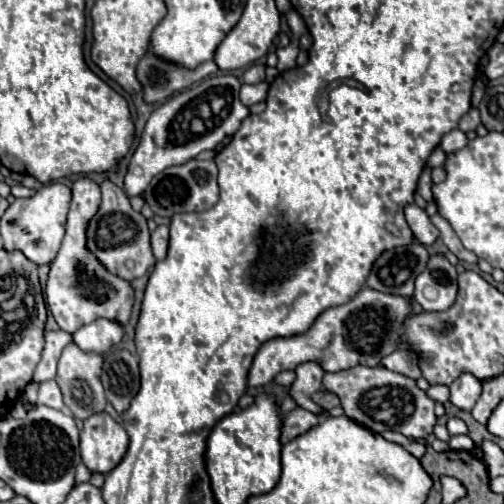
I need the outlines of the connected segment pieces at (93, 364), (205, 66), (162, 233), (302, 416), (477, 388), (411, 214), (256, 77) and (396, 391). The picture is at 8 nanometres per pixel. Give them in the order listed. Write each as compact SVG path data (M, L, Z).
M73 342L63 350L63 354L59 358L55 380L63 392L65 406L79 420L87 420L91 414L103 412L107 406L107 398L105 398L105 392L101 386L101 366L103 366L103 358L99 354L83 352Z
M147 52L137 66L137 78L143 84L143 94L147 102L163 102L173 92L183 90L189 84L211 74L219 74L219 68L213 60L203 62L195 70L185 70L177 64L157 58L153 52Z
M157 226L157 230L151 232L151 248L157 260L163 260L167 256L167 244L169 244L169 228Z
M303 408L291 410L287 416L281 418L281 444L291 442L293 438L305 434L309 428L317 426L319 418Z
M463 372L451 386L451 402L461 408L461 410L471 410L475 406L475 402L479 400L481 396L481 388L483 388L483 382L477 380L473 374L469 372Z
M409 204L409 206L405 208L405 218L407 218L407 224L409 224L409 228L411 228L411 232L413 232L413 236L415 236L417 242L429 246L429 244L433 244L433 242L439 238L439 232L437 232L437 228L431 224L427 212L421 210L419 206Z
M263 64L251 66L251 68L243 74L243 82L245 82L245 84L259 84L259 82L265 82L265 66L263 66Z
M357 366L337 374L325 374L323 388L339 396L341 408L345 410L347 418L373 432L393 430L401 432L407 438L425 440L433 432L433 426L437 424L437 416L433 412L435 400L431 400L413 378L401 376L399 372L381 366L377 368Z

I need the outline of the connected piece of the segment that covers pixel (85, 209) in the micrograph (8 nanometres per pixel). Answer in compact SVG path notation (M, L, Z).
M79 178L71 190L73 190L73 198L71 198L71 208L67 216L65 240L57 258L51 264L51 272L45 288L47 306L55 322L59 324L59 328L69 334L73 334L77 328L85 324L91 324L97 318L117 320L121 326L125 326L131 318L135 290L131 282L109 274L107 268L97 260L97 256L93 256L93 252L89 252L87 248L85 232L87 232L89 220L97 214L97 208L101 204L101 190L89 178Z

